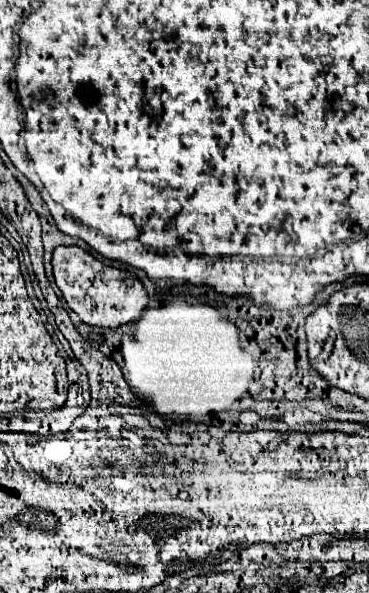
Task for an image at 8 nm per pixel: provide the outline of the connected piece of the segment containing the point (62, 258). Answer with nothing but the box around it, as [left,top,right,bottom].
[53,247,149,327]

